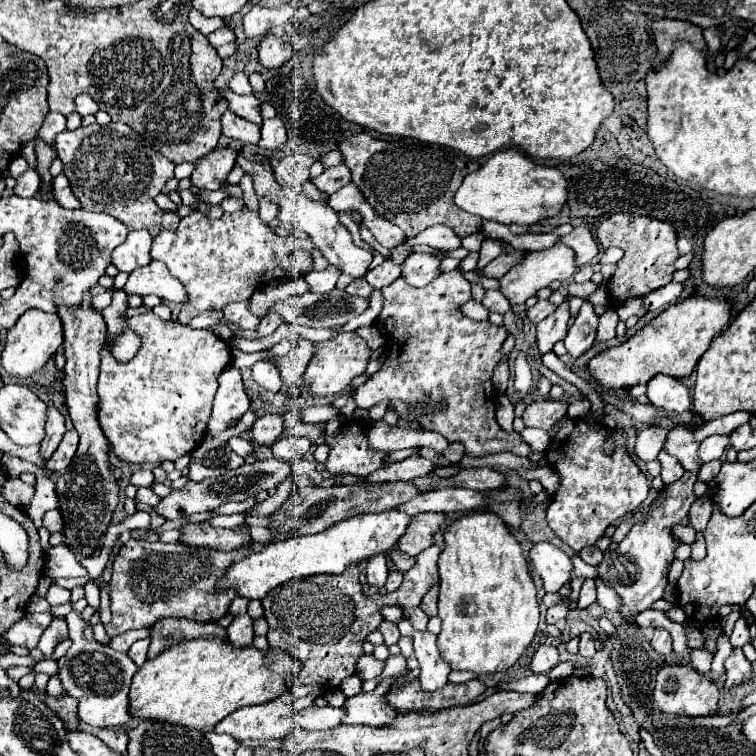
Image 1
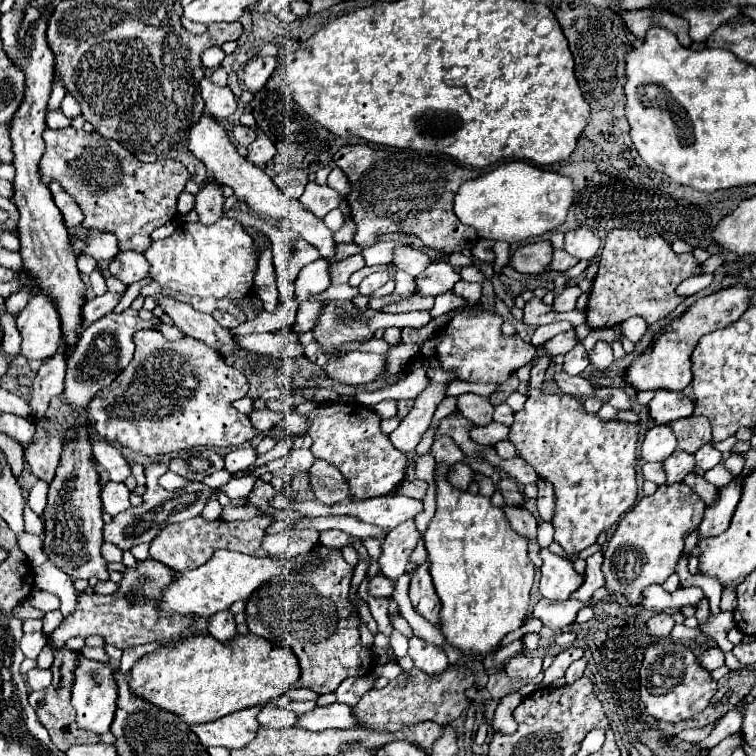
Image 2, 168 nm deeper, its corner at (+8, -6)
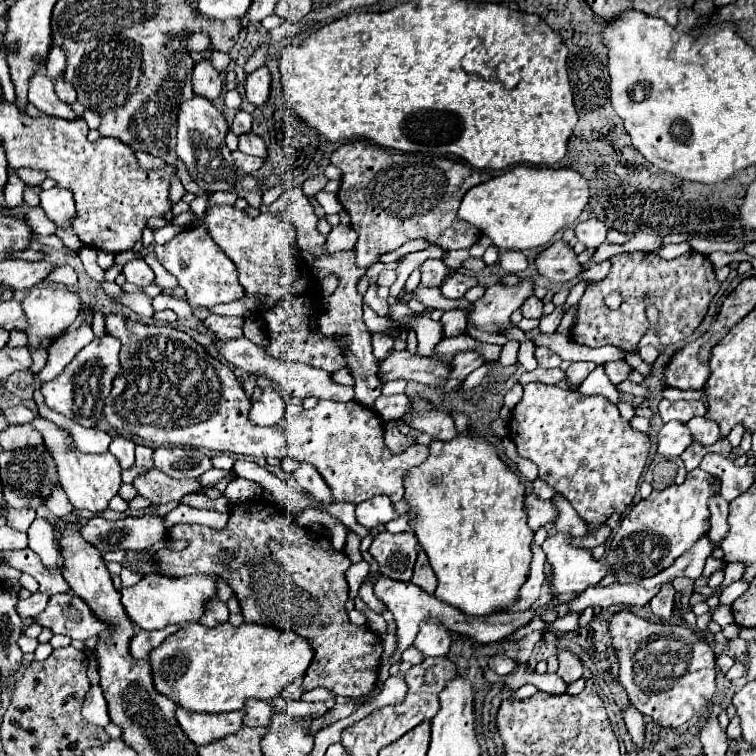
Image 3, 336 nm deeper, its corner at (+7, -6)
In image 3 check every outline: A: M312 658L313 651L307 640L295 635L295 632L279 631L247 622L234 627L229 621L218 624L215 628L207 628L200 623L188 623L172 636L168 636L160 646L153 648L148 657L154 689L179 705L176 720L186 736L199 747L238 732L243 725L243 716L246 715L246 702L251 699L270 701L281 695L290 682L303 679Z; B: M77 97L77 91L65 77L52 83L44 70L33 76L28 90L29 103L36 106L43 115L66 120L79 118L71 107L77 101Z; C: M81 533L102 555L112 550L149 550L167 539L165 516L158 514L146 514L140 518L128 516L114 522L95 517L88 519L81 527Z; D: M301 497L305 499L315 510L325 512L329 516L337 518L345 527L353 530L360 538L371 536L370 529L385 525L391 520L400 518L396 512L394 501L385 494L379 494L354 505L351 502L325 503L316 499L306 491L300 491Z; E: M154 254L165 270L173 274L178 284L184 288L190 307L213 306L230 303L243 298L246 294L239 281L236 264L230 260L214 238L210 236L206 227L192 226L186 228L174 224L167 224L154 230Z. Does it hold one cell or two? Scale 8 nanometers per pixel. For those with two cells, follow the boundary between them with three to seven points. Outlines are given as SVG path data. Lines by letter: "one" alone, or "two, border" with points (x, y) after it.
A: two, border (179, 707), (181, 706), (188, 711), (200, 713), (219, 713), (244, 709)
B: two, border (54, 83), (54, 92), (70, 105)
C: one
D: two, border (356, 505), (354, 509), (355, 519), (369, 529)
E: two, border (185, 227), (168, 241), (156, 245)

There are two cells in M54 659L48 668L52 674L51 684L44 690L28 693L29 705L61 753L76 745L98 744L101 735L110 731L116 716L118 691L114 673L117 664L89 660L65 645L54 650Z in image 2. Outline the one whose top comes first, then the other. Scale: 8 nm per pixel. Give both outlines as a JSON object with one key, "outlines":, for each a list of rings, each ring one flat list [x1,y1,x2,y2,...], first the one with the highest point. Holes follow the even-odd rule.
{"outlines":[[[64,645,59,650,54,650,54,659,51,668,48,668,52,674,52,681,44,690,37,690,28,693,29,705,32,706,37,714,37,719,46,728,51,740,59,748,61,753,66,753,69,748,83,744,98,744,101,741,101,735,96,732,82,730,76,722,76,710,72,706,72,690,74,685,74,673,78,665,80,652,70,650]],[[79,653,71,702,76,710,77,725,82,730,96,732,100,735,110,731,113,717,116,716,118,700,117,683,114,677,116,669,117,664,95,662]]]}

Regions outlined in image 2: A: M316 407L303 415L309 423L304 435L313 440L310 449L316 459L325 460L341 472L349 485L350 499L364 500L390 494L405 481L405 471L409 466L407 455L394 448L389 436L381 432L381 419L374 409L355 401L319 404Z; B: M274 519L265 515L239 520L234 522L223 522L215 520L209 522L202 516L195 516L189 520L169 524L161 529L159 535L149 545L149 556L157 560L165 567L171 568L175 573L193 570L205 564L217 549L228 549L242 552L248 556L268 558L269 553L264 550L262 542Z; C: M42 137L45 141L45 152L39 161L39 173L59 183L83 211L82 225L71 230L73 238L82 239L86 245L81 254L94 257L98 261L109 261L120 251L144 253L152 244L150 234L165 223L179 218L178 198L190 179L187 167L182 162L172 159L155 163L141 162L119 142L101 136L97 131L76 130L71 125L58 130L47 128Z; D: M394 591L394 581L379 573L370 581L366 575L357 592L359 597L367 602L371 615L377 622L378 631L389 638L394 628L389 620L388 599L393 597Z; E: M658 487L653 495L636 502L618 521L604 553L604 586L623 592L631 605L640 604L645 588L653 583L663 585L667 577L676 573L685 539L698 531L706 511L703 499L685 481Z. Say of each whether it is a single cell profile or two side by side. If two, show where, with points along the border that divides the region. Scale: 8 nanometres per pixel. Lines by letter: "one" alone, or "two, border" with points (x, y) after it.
A: one
B: one
C: two, border (82, 224), (86, 229), (111, 232), (116, 237), (120, 250)
D: two, border (370, 581), (367, 584), (367, 591), (374, 596), (381, 595), (387, 599)
E: one

